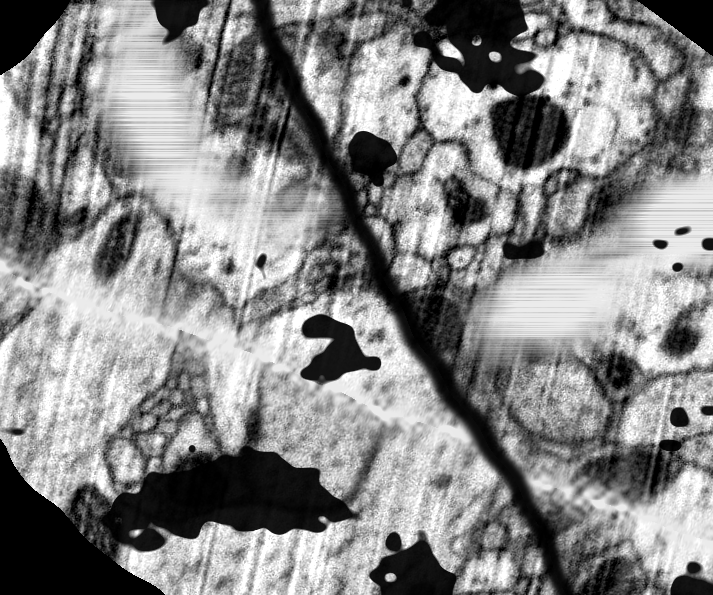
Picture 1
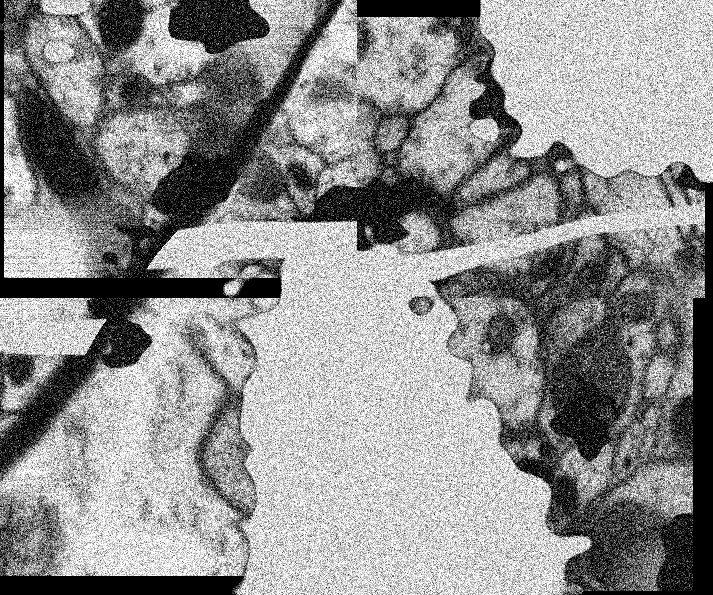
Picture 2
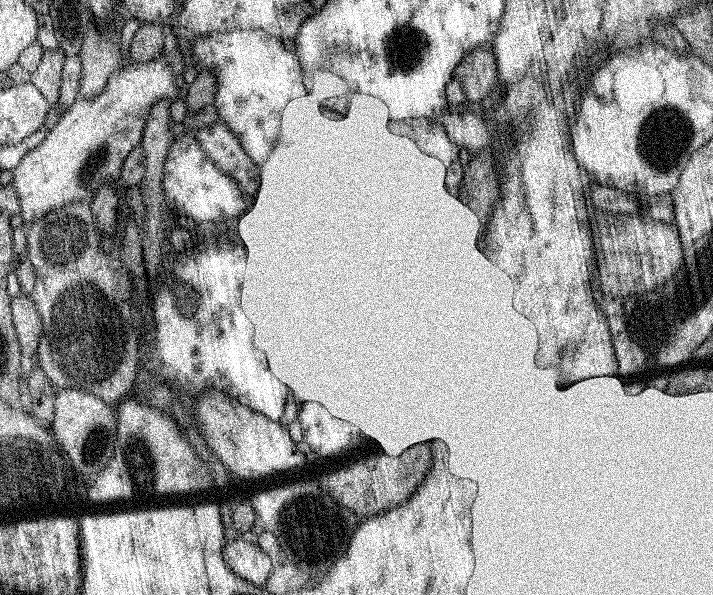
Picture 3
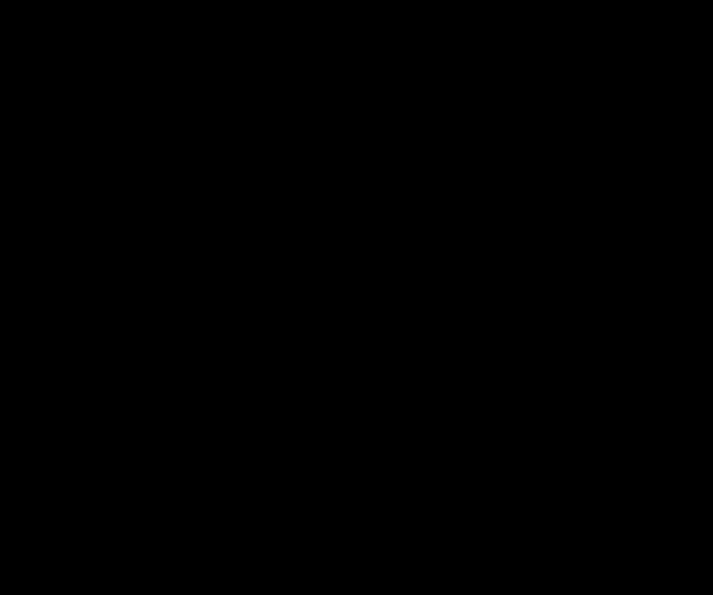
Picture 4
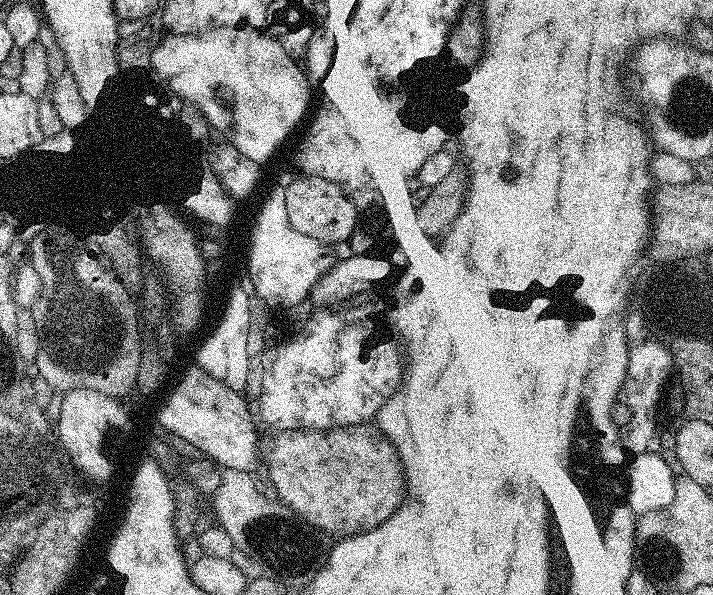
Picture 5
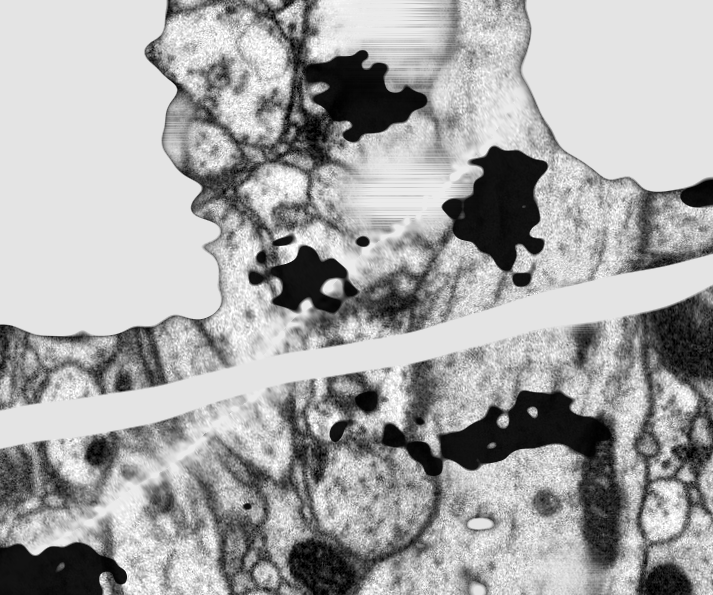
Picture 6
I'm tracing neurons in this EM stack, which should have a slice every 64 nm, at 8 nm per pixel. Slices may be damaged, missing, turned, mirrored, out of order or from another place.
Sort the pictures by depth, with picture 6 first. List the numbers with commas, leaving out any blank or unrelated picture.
6, 5, 3, 2, 1

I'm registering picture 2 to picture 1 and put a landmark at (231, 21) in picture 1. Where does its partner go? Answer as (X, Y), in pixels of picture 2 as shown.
(627, 257)

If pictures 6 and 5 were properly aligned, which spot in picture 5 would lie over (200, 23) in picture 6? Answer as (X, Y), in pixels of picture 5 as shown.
(200, 41)

